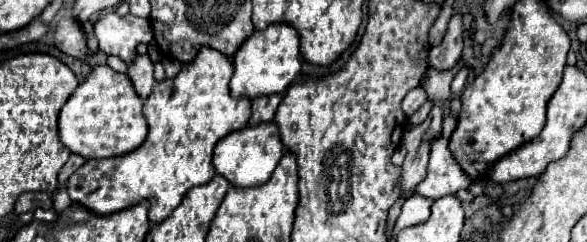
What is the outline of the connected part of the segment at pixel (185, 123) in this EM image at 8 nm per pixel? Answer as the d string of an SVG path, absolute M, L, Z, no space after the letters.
M203 46L193 62L183 64L175 78L165 78L153 86L153 92L143 104L143 116L149 124L147 140L119 158L85 160L67 182L71 200L81 202L95 214L113 214L141 200L149 200L149 220L163 222L181 204L189 188L201 186L215 176L211 164L215 144L229 132L245 128L249 122L251 100L231 96L231 76L231 58Z

